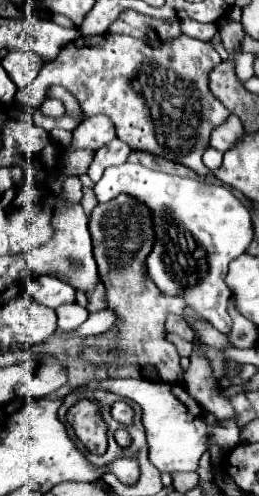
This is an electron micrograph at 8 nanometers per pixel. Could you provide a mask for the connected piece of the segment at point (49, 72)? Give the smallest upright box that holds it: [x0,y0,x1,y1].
[17,33,231,175]

